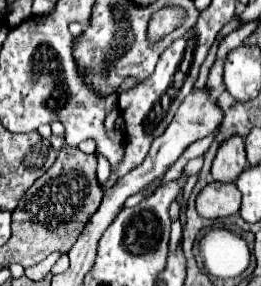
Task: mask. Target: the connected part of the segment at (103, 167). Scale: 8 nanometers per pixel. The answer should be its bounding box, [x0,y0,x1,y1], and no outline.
[96,153,111,183]

